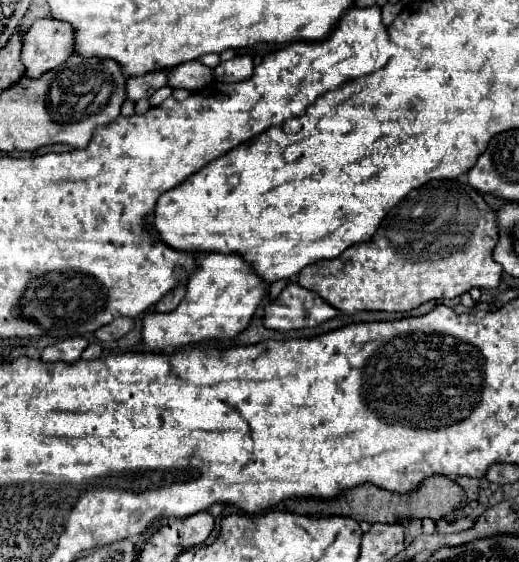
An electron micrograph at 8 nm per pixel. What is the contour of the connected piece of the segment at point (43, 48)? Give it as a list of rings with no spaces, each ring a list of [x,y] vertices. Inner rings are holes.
[[[43,18],[23,36],[21,60],[25,64],[27,78],[39,78],[45,72],[63,64],[73,52],[73,30],[69,24]]]

